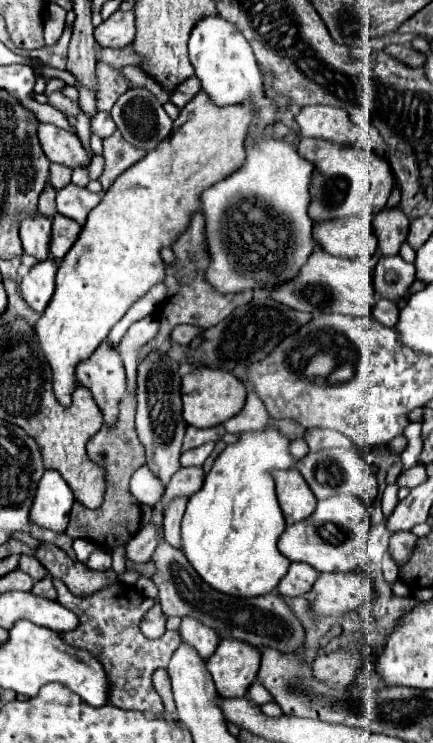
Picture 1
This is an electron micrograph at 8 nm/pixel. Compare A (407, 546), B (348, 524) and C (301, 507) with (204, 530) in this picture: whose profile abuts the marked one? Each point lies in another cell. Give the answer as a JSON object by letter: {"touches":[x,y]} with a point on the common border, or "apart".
{"A":"apart","B":{"touches":[279,549]},"C":{"touches":[277,494]}}

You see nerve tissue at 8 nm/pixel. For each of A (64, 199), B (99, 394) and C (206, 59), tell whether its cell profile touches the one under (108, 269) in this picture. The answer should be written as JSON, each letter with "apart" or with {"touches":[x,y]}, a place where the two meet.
{"A":{"touches":[91,209]},"B":{"touches":[86,359]},"C":{"touches":[233,104]}}

